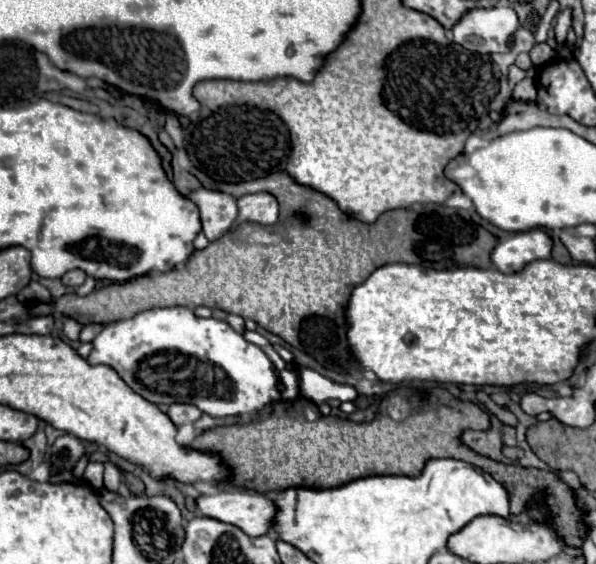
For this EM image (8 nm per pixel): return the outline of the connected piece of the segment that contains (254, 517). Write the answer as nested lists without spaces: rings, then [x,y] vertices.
[[[225,488],[215,496],[199,496],[195,506],[203,516],[233,524],[249,536],[269,534],[275,514],[271,496],[243,488]]]

